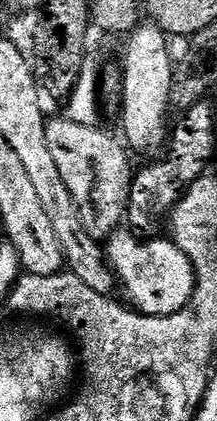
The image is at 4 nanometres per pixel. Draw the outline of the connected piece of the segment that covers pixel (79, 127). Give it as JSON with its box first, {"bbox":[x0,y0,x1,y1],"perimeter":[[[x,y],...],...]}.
{"bbox":[46,116,130,236],"perimeter":[[[68,116],[51,117],[46,124],[48,148],[58,162],[62,179],[75,192],[90,190],[90,202],[98,217],[97,233],[109,236],[126,222],[126,209],[130,203],[130,158],[127,147],[110,134],[101,130],[101,125],[76,124]]]}

